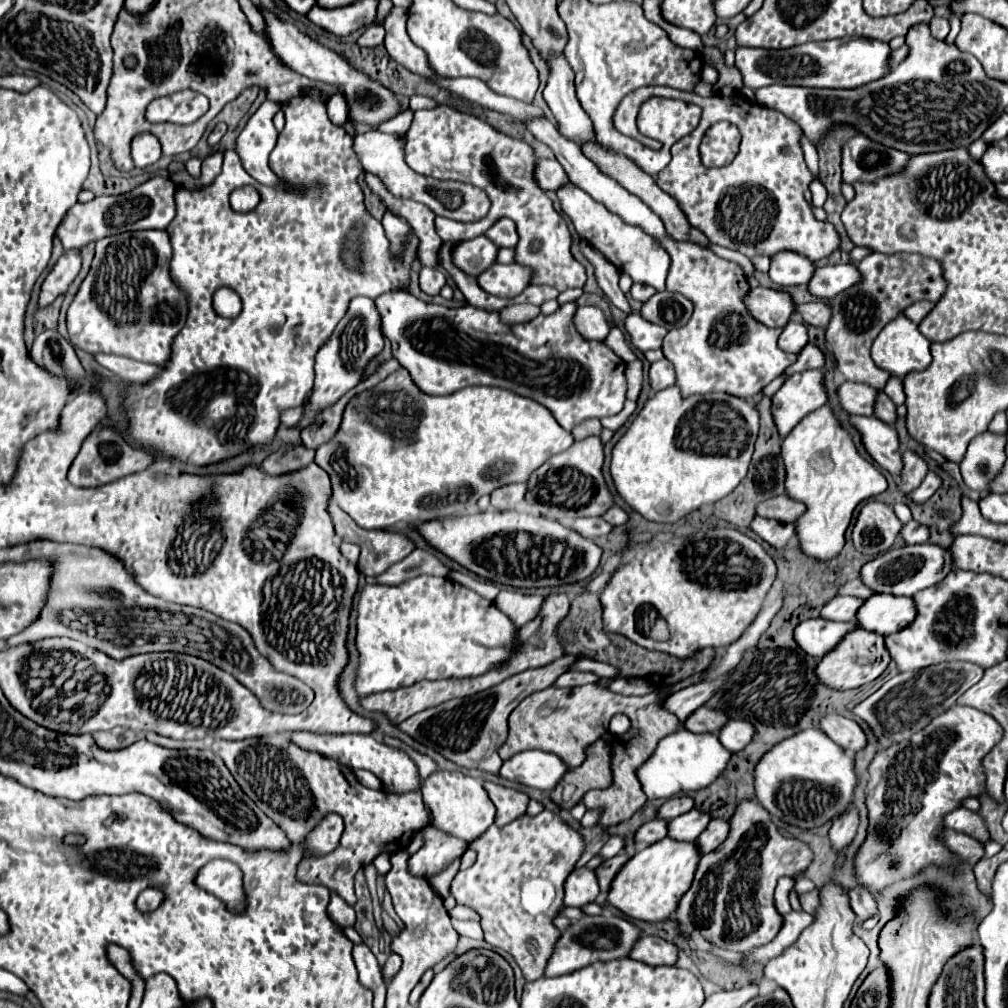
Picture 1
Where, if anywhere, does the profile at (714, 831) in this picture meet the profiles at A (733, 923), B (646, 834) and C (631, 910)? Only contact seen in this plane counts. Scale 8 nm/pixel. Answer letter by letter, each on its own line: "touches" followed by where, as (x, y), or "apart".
A: touches (719, 843)
B: apart
C: touches (697, 848)

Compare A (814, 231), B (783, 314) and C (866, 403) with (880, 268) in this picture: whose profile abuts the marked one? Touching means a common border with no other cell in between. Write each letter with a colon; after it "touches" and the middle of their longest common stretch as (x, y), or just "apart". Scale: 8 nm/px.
A: apart
B: apart
C: touches (859, 382)

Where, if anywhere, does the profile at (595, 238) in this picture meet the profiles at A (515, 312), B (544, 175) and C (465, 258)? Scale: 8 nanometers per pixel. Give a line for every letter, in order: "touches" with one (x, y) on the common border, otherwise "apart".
A: apart
B: touches (561, 185)
C: apart

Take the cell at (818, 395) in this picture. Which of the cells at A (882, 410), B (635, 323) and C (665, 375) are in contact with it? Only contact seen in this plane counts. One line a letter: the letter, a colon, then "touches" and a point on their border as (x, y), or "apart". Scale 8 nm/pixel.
A: apart
B: apart
C: apart

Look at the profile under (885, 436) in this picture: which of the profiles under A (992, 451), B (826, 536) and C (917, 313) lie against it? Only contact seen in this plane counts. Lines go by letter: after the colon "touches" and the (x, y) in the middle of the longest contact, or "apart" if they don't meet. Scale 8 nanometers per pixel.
A: apart
B: touches (874, 463)
C: apart

